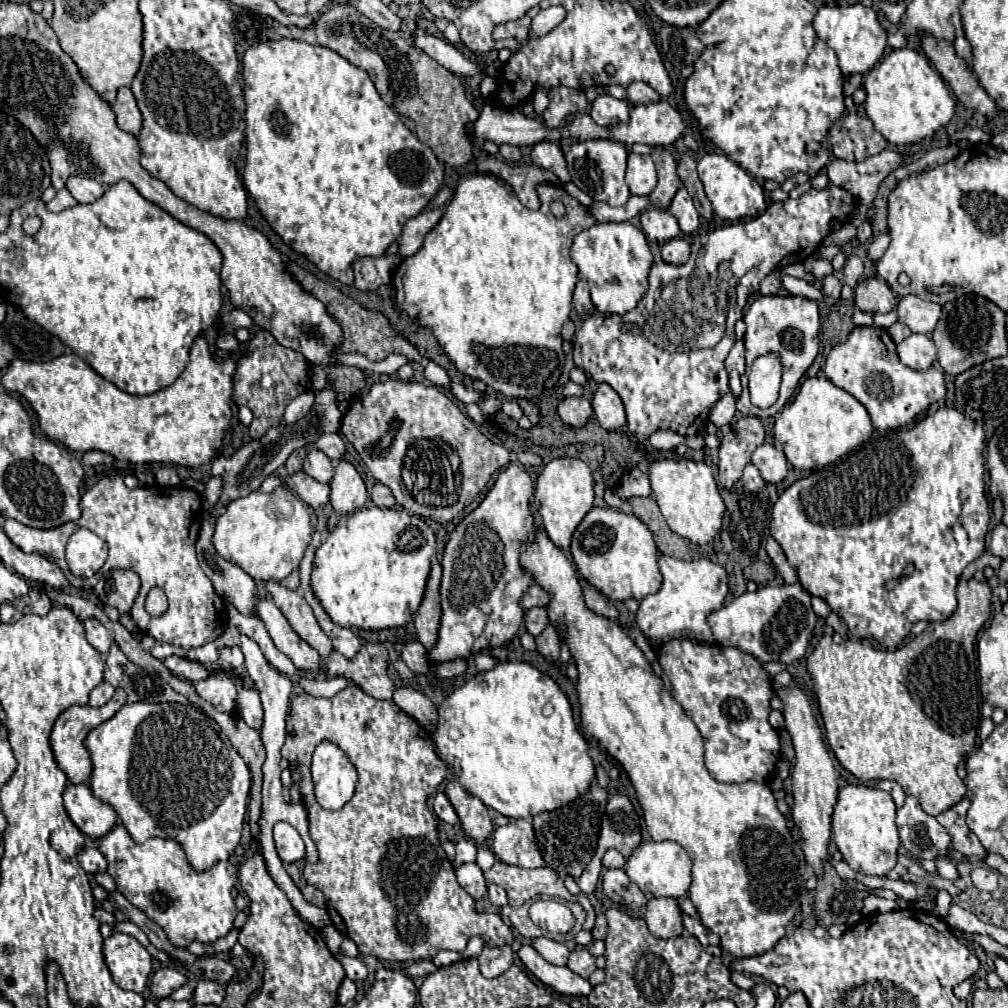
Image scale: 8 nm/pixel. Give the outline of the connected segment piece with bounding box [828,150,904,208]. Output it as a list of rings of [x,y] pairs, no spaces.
[[[884,150],[878,156],[870,156],[864,162],[832,160],[828,166],[828,178],[832,184],[846,188],[860,198],[868,208],[876,198],[880,182],[902,164],[902,156],[894,150]]]

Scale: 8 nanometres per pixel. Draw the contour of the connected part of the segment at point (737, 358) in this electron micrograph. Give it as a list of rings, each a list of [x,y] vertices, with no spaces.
[[[736,340],[732,346],[728,358],[726,358],[726,370],[730,376],[730,390],[734,396],[740,396],[740,374],[745,372],[745,346],[742,340]]]

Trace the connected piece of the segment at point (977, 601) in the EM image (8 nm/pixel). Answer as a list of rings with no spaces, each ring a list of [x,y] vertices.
[[[962,578],[956,588],[956,598],[958,608],[948,620],[928,624],[920,636],[894,652],[876,650],[866,641],[846,640],[836,644],[832,636],[822,636],[814,652],[808,656],[806,666],[814,680],[826,740],[838,762],[862,782],[898,782],[906,794],[920,800],[924,812],[930,816],[938,816],[958,804],[966,794],[966,786],[956,774],[956,766],[964,758],[964,744],[974,744],[984,702],[978,687],[975,645],[978,630],[990,616],[990,586],[976,578]]]

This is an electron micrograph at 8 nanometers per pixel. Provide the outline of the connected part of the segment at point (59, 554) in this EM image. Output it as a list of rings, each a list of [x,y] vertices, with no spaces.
[[[6,518],[2,528],[4,528],[6,536],[12,540],[12,544],[16,544],[24,552],[36,552],[36,554],[46,556],[48,560],[54,560],[54,564],[58,564],[58,568],[62,568],[70,585],[82,589],[82,579],[68,572],[65,559],[68,536],[74,532],[74,524],[72,526],[58,526],[52,530],[36,530],[36,528],[28,528],[12,518]]]

